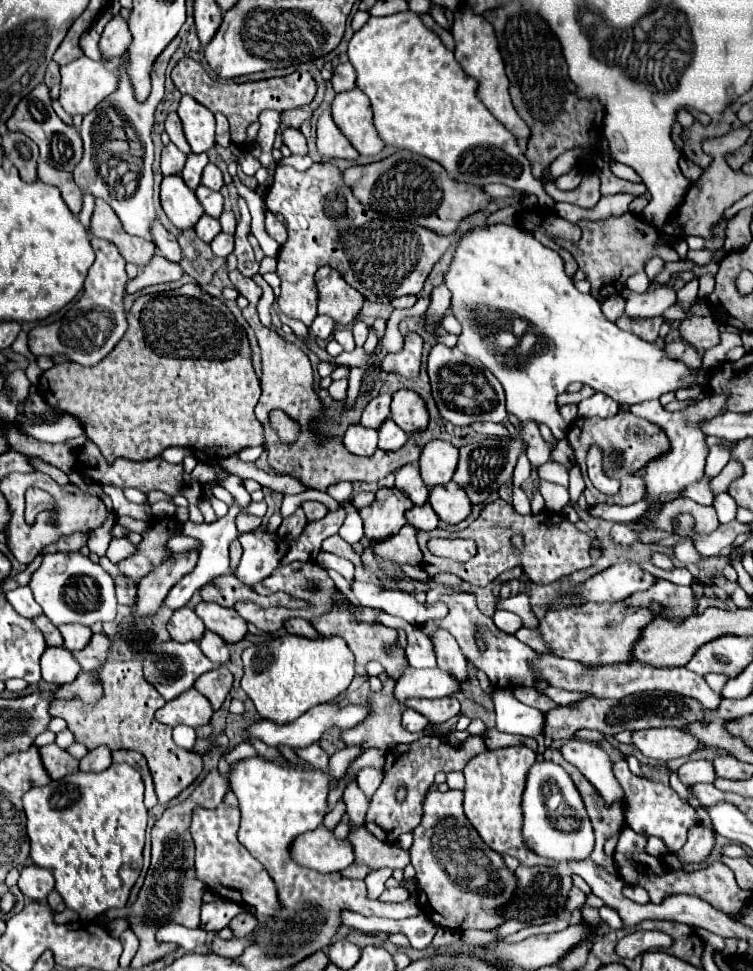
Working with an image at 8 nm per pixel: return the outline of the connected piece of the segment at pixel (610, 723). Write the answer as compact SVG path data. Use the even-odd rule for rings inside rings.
M537 686L534 687L539 693L549 695L555 703L559 705L567 705L575 699L583 699L577 707L557 707L557 709L551 709L545 713L545 725L543 725L543 735L553 739L553 741L565 741L565 739L571 739L575 735L575 731L579 729L597 729L605 735L615 735L619 731L637 731L637 729L651 729L651 727L685 727L687 723L693 723L693 721L703 721L703 707L691 699L691 697L683 697L679 693L635 693L635 697L625 697L625 699L595 699L595 697L587 697L585 693L573 693L573 691L565 691L565 689L557 689L554 686L547 686L547 689L539 690Z

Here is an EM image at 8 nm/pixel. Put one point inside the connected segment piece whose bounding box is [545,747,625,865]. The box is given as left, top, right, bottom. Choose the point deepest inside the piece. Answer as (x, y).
(607, 821)

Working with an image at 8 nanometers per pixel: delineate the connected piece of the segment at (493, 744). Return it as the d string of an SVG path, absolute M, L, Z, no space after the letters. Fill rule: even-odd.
M489 729L483 733L485 737L485 743L489 749L499 749L499 747L513 747L513 745L519 745L519 743L531 743L535 739L531 737L523 737L523 735L509 735L509 733L501 733L501 731L495 731L495 729Z

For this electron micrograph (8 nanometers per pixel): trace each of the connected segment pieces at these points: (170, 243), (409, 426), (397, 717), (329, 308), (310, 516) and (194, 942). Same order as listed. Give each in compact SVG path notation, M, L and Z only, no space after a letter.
M155 221L155 225L151 225L151 235L163 257L167 257L169 261L181 261L181 249L179 249L175 235L171 235L159 221Z
M399 389L393 393L393 403L391 403L391 419L407 433L423 431L427 429L429 423L429 413L425 401L409 389Z
M391 695L375 697L377 711L369 715L361 725L343 731L341 741L345 745L363 745L363 749L391 749L399 744L407 744L423 736L446 735L457 724L457 717L442 724L431 723L433 732L409 733L401 727L401 707Z
M321 267L315 273L317 283L317 313L331 317L337 325L349 325L357 317L363 295L349 287L345 279L331 267Z
M305 501L301 507L309 522L317 521L328 513L327 507L318 501Z
M167 923L165 927L161 927L157 937L161 941L173 941L181 945L185 951L199 951L207 941L207 933L203 929L185 929L175 923Z

